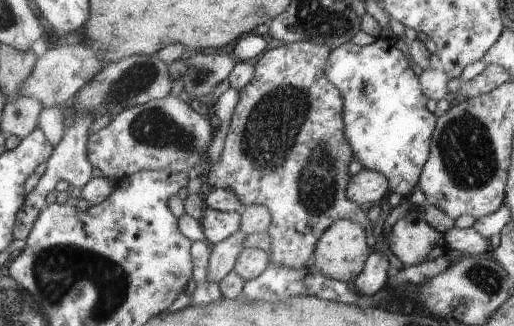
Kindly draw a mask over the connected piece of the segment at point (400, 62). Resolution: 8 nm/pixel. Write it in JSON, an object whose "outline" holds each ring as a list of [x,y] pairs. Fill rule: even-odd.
{"outline":[[[378,37],[372,44],[359,46],[352,42],[332,48],[326,58],[324,73],[328,81],[340,90],[342,95],[342,122],[344,137],[351,146],[353,158],[364,169],[385,175],[389,179],[389,194],[396,192],[408,198],[420,184],[421,172],[429,160],[438,118],[426,107],[427,96],[420,90],[421,82],[406,62],[404,54],[396,48],[396,37]]]}

